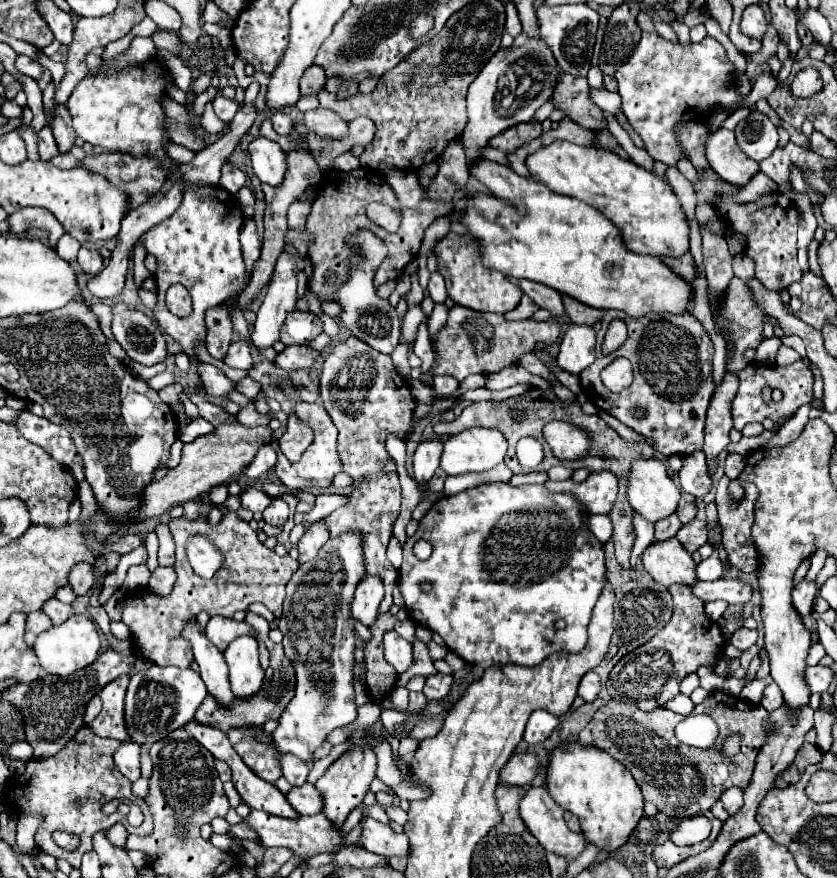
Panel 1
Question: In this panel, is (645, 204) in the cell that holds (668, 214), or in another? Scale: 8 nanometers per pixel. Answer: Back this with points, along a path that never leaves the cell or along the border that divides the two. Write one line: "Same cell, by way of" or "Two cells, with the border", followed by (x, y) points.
Same cell, by way of (657, 205)

